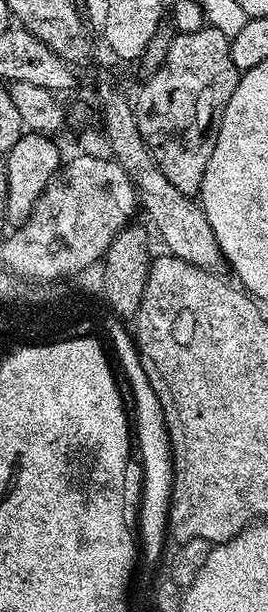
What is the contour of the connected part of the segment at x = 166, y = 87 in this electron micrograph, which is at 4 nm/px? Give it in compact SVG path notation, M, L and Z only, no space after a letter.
M203 27L191 34L174 35L162 66L139 91L138 101L133 102L136 127L164 179L176 191L193 198L201 194L204 171L218 138L218 124L239 76L230 55L230 38L222 31Z

